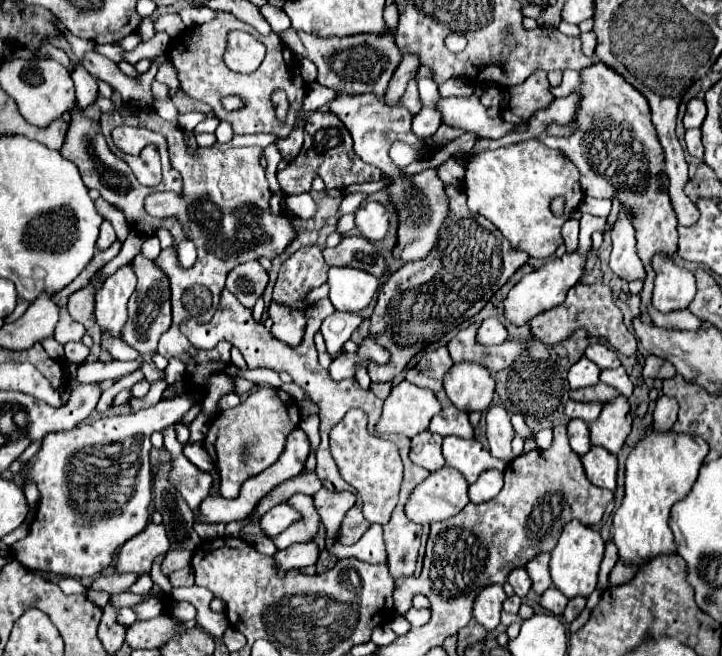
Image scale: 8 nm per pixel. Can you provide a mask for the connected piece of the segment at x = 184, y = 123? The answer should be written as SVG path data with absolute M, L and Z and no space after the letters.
M190 112L187 114L179 114L178 122L180 127L184 131L193 131L193 129L199 124L201 121L205 119L205 115L197 112Z

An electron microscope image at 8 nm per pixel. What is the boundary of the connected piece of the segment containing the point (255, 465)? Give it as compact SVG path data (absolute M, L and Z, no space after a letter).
M259 386L247 396L247 400L243 400L239 406L231 410L221 412L217 420L211 424L207 438L203 440L203 446L217 466L223 498L239 496L239 488L247 478L257 476L273 462L277 462L285 448L287 436L297 428L299 422L299 420L295 420L295 424L291 422L287 412L289 404L293 402L283 390Z

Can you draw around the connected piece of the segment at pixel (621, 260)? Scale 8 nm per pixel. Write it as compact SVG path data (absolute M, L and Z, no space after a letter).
M621 208L619 220L615 222L611 230L613 240L613 252L611 252L611 270L625 282L631 280L645 280L645 268L641 258L635 252L635 228L629 222L627 210Z

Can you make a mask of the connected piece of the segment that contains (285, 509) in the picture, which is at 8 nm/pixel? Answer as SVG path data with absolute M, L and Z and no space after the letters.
M281 502L263 514L261 526L269 538L275 538L297 520L301 520L301 514L293 506L289 506L289 502Z

